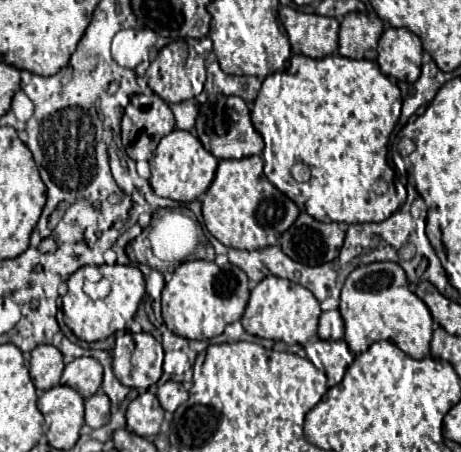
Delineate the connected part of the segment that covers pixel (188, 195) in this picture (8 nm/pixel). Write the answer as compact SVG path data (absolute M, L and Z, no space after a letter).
M172 130L168 136L160 140L154 152L150 186L162 198L170 198L178 202L192 202L208 190L214 178L216 166L218 166L218 158L214 158L208 150L204 150L202 142L196 136L192 136L186 130Z

